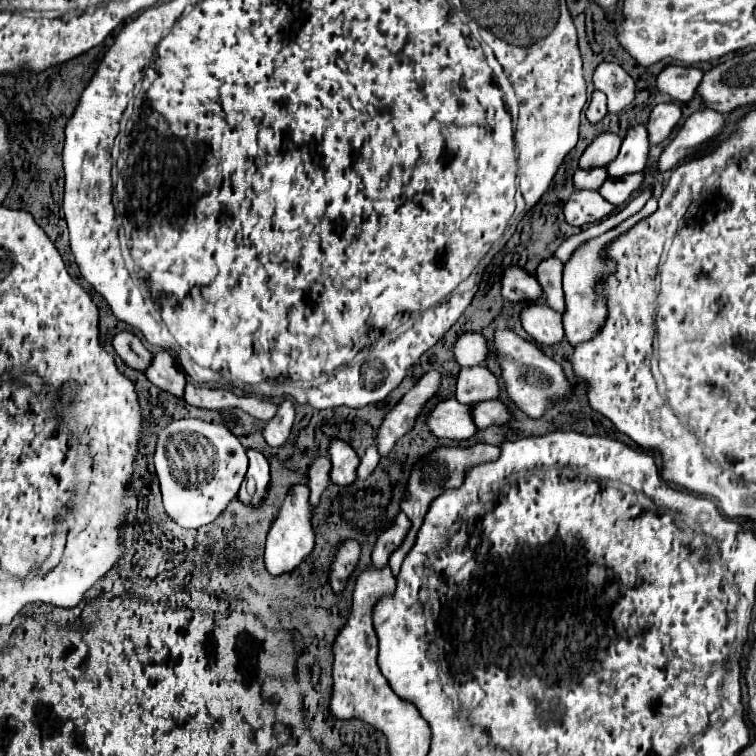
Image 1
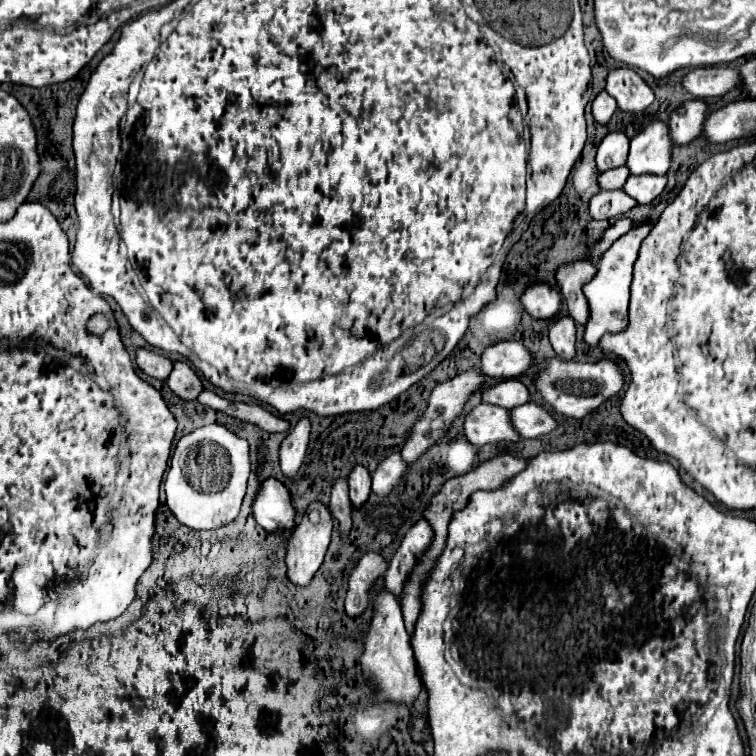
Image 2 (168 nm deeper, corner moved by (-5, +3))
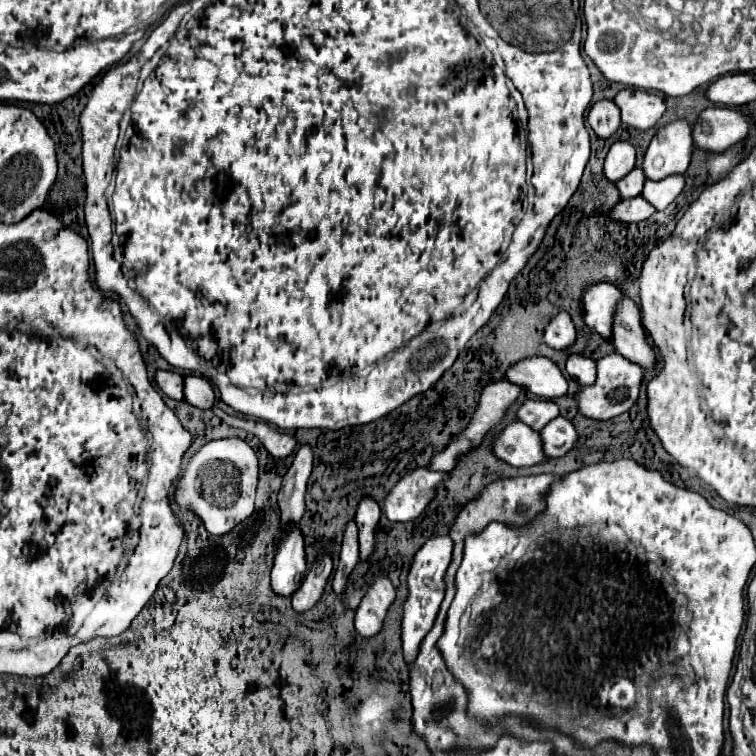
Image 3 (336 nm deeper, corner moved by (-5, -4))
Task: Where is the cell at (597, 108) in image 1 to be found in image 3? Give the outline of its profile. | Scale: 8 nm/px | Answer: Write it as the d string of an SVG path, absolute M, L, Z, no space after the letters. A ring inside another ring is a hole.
M596 101L588 111L588 125L600 139L608 139L620 127L620 109L614 101Z

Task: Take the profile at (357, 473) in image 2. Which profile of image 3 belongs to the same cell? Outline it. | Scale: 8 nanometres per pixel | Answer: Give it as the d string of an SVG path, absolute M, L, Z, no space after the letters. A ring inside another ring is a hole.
M364 499L358 505L358 513L356 513L356 525L360 531L360 557L368 559L368 555L372 555L372 547L374 547L374 535L376 535L376 527L380 521L380 507L374 499Z

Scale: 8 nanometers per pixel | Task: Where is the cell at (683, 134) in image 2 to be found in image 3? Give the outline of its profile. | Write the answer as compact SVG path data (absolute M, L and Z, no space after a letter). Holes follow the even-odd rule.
M710 107L702 111L692 137L696 147L720 153L744 141L752 129L754 121L750 113L728 107Z

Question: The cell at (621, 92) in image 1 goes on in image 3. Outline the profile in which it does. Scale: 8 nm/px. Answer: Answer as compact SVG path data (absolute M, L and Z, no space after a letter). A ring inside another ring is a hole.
M632 87L622 89L614 97L614 103L622 111L622 123L640 131L648 131L650 127L654 127L666 111L666 105L658 95Z

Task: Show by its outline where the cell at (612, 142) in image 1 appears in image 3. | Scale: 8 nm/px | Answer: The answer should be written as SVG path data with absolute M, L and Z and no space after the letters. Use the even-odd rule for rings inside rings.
M616 141L606 155L604 175L612 183L616 183L634 169L634 163L636 163L636 149L626 141Z

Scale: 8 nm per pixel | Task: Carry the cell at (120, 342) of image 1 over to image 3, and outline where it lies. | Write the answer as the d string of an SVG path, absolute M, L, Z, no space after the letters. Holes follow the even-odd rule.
M156 371L156 383L158 387L176 401L184 401L184 377L180 373L172 371Z

